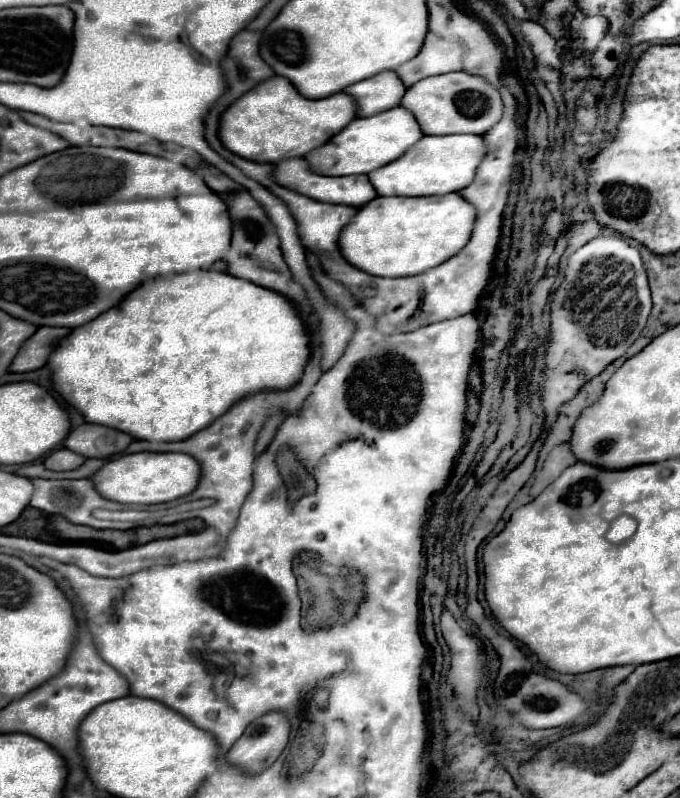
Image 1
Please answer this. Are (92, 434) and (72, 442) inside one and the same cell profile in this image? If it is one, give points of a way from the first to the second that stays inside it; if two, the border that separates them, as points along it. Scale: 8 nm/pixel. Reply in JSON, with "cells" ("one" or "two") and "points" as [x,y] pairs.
{"cells":"one","points":[[82,435]]}

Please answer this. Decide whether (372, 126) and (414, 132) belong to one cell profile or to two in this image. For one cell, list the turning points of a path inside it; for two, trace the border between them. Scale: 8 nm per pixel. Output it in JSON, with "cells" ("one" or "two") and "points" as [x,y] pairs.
{"cells":"one","points":[[400,132]]}

